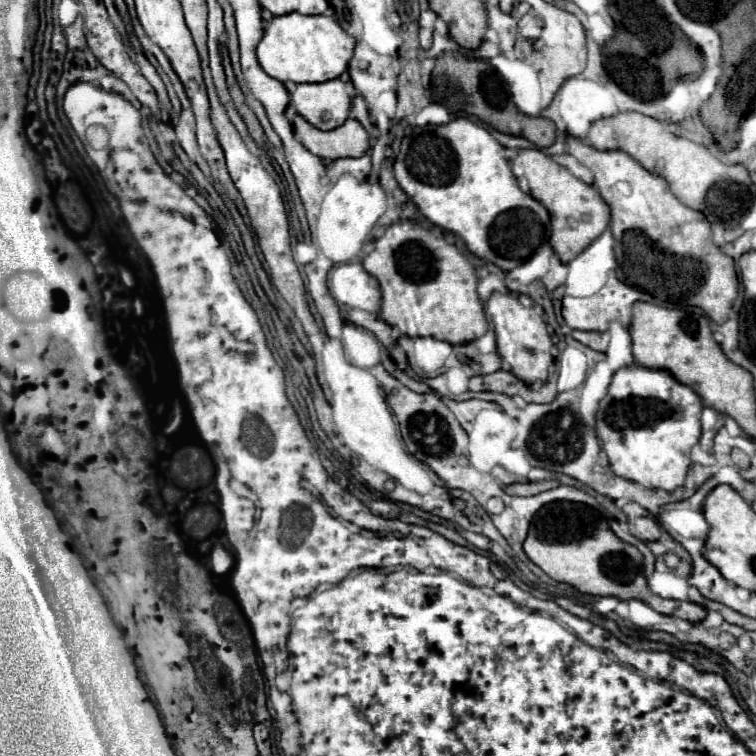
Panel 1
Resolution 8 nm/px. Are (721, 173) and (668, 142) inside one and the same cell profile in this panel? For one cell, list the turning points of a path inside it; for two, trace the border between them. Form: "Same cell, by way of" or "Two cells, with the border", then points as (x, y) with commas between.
Same cell, by way of (692, 162)

